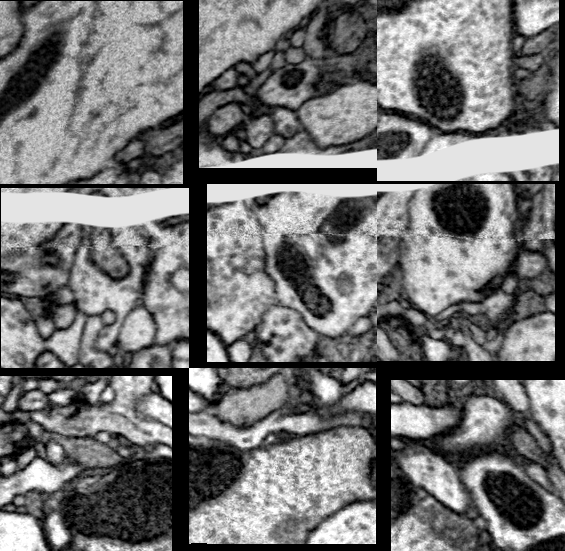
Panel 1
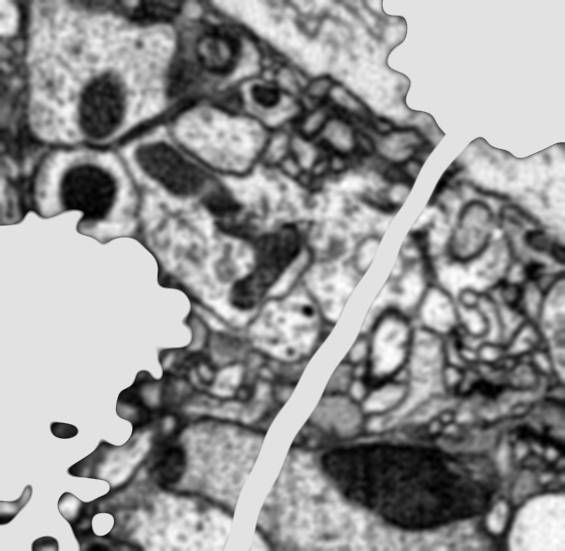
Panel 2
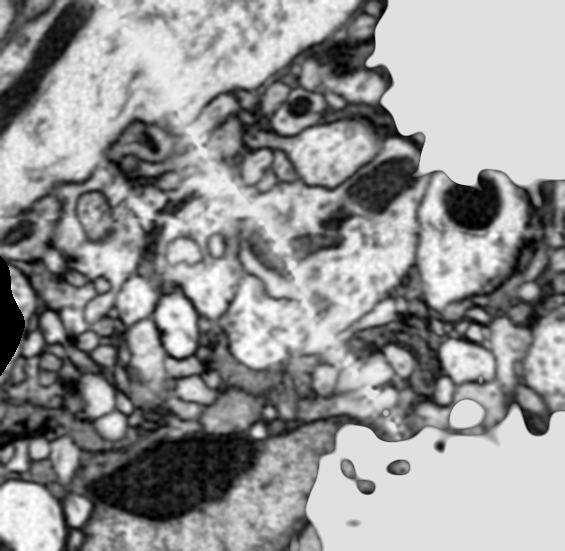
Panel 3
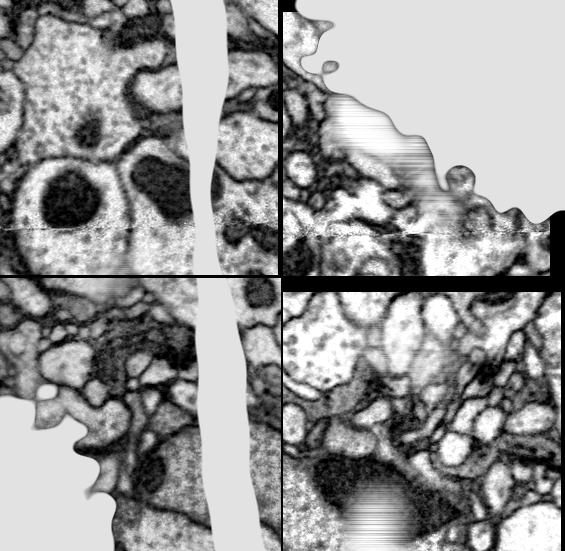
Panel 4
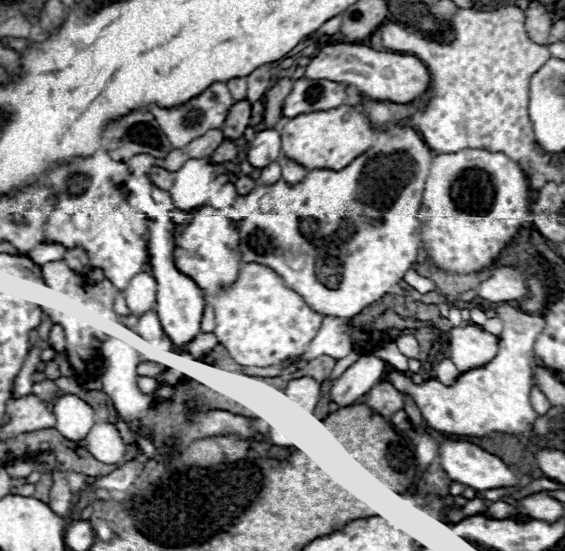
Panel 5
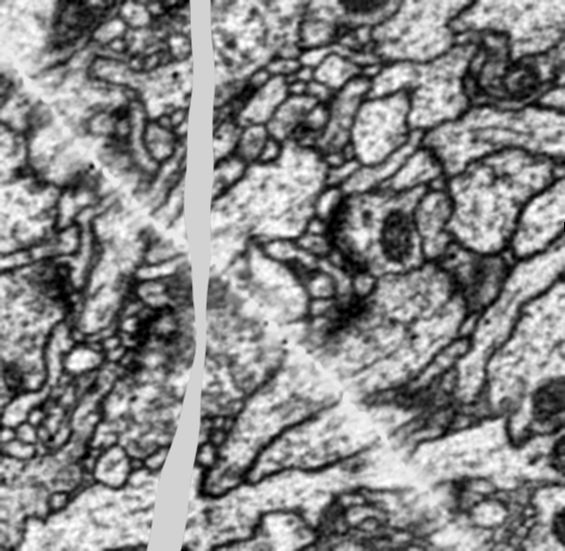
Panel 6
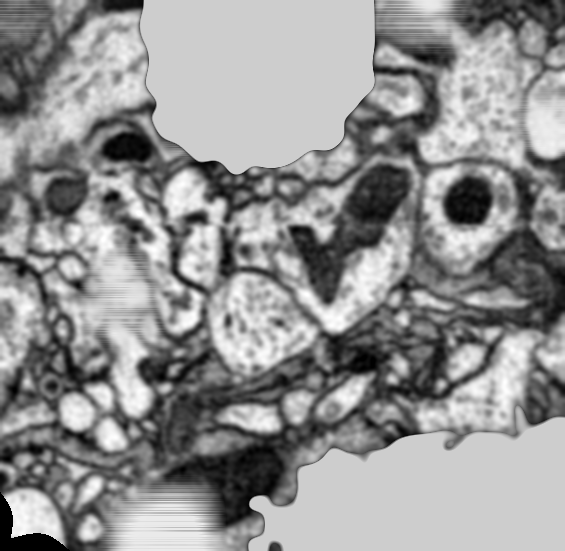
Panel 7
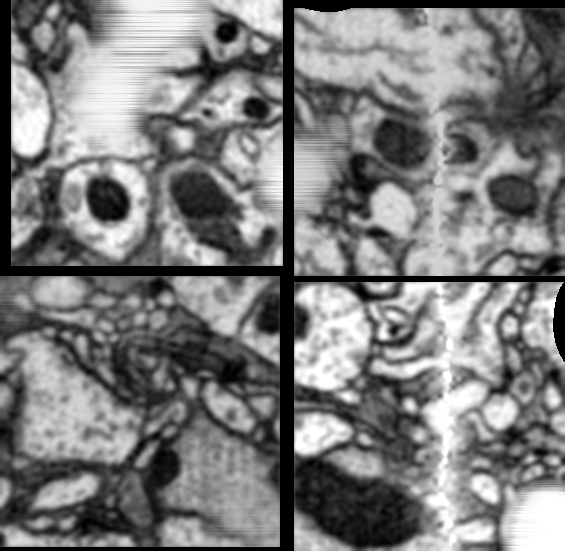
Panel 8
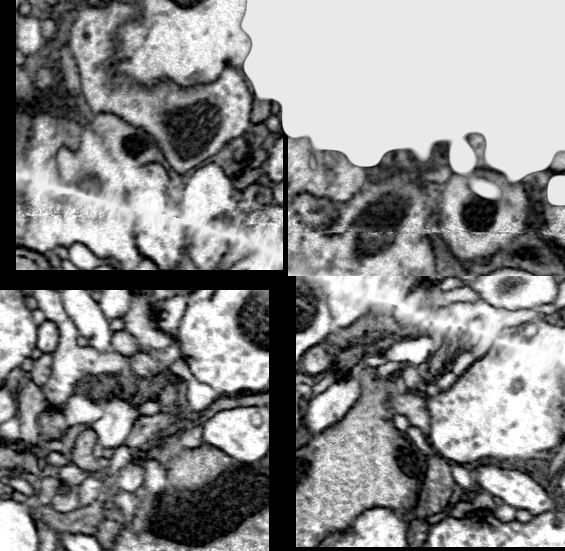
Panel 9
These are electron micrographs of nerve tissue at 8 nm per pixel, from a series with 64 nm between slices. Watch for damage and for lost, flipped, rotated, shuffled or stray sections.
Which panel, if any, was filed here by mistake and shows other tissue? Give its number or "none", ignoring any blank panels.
6

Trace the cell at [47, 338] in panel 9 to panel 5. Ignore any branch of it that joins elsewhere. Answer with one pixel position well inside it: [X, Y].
[56, 335]

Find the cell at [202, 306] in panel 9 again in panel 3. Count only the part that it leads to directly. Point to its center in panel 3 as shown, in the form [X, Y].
[259, 332]

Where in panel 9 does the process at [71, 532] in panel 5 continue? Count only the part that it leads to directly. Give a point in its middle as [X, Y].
[81, 547]

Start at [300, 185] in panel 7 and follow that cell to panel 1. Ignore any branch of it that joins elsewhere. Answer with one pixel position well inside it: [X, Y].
[285, 122]

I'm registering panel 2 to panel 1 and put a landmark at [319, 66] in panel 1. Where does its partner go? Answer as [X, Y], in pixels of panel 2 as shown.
[243, 85]

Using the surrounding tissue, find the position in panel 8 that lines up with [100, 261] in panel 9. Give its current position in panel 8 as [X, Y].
[484, 270]

